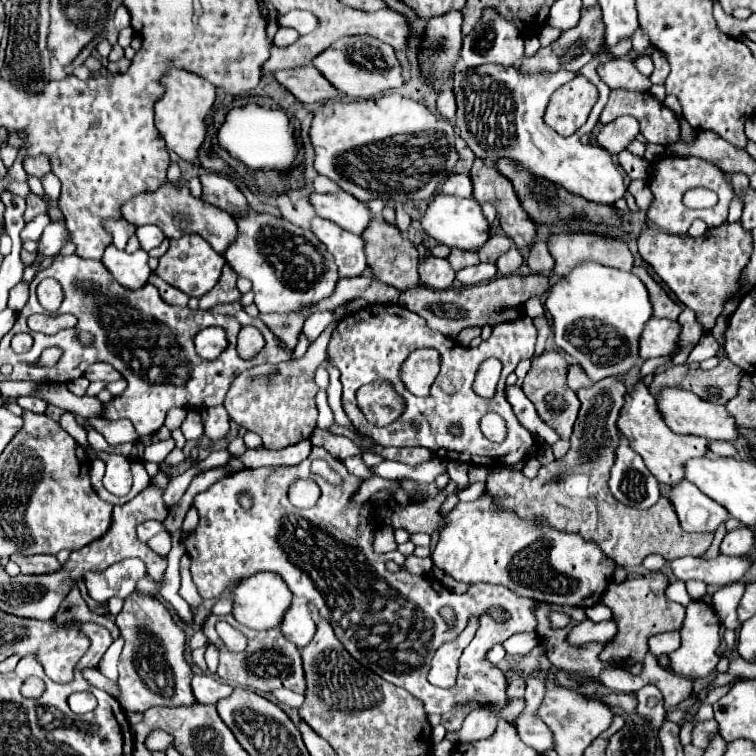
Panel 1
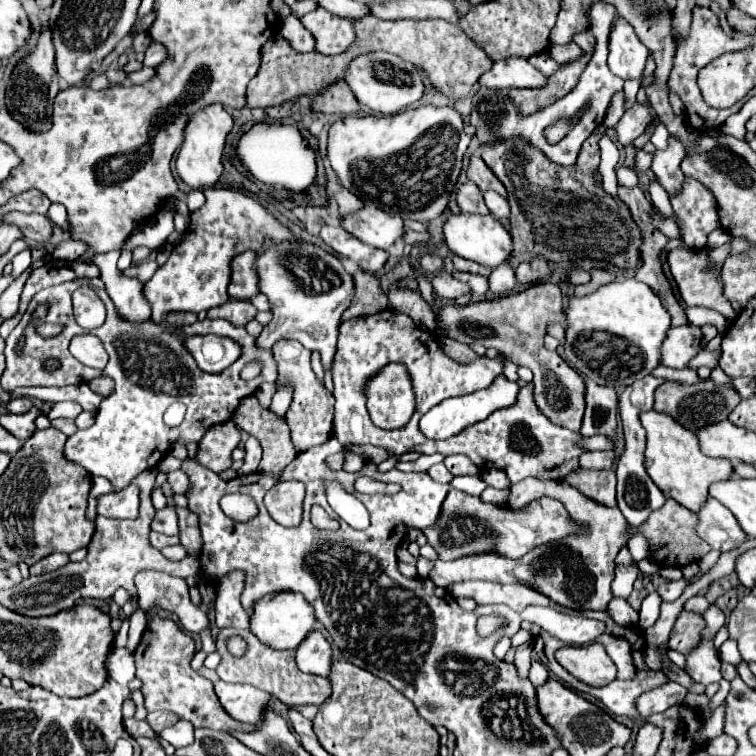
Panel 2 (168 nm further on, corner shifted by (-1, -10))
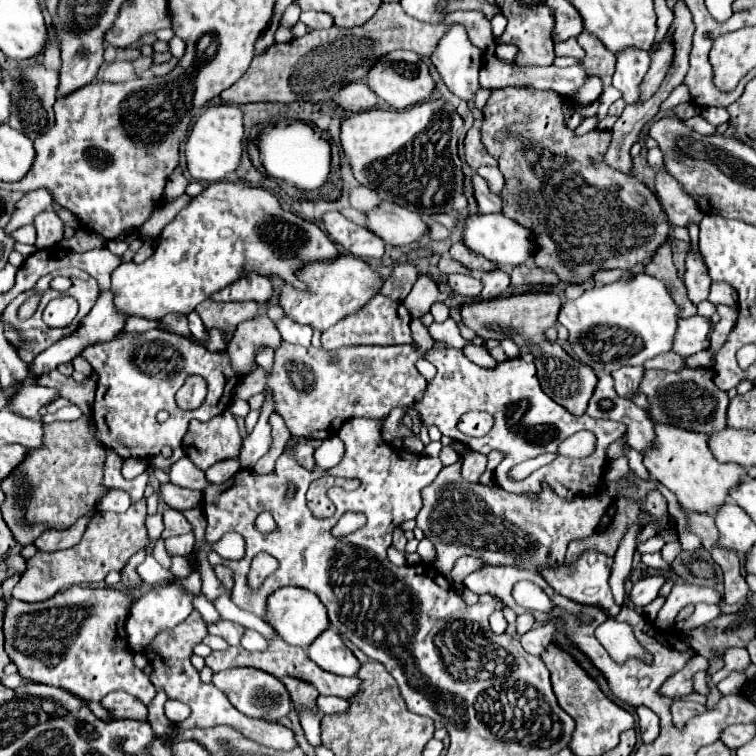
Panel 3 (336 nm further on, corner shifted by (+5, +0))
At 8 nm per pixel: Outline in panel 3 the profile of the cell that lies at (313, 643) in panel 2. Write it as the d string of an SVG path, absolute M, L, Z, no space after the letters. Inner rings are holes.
M327 628L317 636L307 648L307 656L323 670L339 674L339 676L355 676L359 668L359 660L353 652L343 644L337 628Z

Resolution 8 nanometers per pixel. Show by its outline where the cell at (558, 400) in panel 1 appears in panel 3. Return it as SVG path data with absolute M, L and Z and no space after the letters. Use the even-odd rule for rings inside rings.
M523 292L507 298L465 302L459 306L459 314L461 314L461 322L483 340L507 338L507 340L513 340L519 348L529 348L529 352L533 354L533 364L537 368L537 378L543 392L553 396L553 400L557 400L557 404L561 404L567 412L581 416L585 414L589 396L593 394L593 388L597 384L597 376L589 366L571 358L559 344L549 342L545 338L545 330L557 324L559 308L561 308L561 300L555 292Z

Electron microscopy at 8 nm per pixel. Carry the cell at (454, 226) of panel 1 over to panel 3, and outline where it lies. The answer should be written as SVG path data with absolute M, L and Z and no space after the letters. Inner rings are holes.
M471 214L463 224L463 244L479 256L499 264L499 266L519 266L525 264L533 254L531 232L521 228L515 220L503 214Z

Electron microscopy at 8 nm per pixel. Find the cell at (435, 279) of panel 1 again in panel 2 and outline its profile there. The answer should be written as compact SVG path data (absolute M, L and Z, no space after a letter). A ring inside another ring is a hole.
M445 270L433 278L433 290L435 290L437 296L441 296L441 298L451 298L451 300L455 300L455 298L459 298L459 296L471 292L471 288L469 288L467 284L459 282L459 280L453 278L451 274L447 274Z

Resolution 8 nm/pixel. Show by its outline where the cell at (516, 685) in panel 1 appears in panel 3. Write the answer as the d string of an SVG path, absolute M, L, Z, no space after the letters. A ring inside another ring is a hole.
M525 612L525 614L517 616L515 632L517 632L517 636L523 636L523 634L525 634L525 632L529 632L533 626L535 626L535 620L533 620L533 616L531 616L529 612Z

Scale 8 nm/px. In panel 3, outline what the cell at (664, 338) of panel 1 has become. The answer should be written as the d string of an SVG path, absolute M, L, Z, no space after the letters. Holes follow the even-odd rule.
M693 316L693 318L685 318L679 320L677 324L677 332L673 338L673 352L687 358L693 356L701 350L709 348L709 332L711 332L713 324L709 318L703 316Z

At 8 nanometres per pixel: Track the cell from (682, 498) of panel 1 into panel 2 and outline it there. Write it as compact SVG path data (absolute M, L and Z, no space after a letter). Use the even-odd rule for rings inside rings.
M709 498L697 516L697 534L707 540L707 544L715 550L729 552L731 548L737 548L739 544L749 540L731 510L727 510L715 498Z

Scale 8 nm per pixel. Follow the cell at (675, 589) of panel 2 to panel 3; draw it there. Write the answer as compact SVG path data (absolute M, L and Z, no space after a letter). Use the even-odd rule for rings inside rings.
M647 576L647 578L639 580L639 582L633 586L629 598L631 598L631 602L635 602L637 606L645 606L645 604L649 604L651 600L657 598L657 594L659 594L659 590L661 590L663 584L665 584L665 576Z

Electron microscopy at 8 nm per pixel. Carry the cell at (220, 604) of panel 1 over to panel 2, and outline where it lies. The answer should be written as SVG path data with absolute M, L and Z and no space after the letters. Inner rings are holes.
M231 570L217 582L217 604L215 604L215 624L219 628L245 628L249 630L249 614L241 606L241 592L245 584L243 570Z

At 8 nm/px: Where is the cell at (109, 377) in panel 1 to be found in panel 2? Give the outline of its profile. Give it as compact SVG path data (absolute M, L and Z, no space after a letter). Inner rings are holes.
M95 378L89 388L101 396L109 396L113 392L113 382L109 378Z

